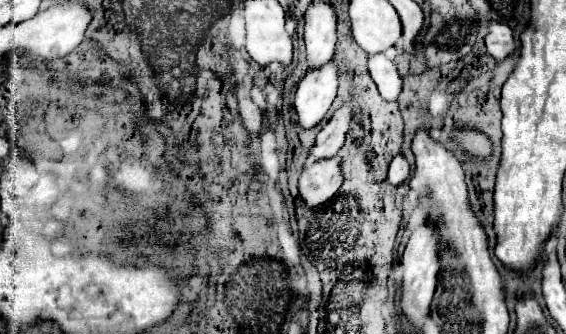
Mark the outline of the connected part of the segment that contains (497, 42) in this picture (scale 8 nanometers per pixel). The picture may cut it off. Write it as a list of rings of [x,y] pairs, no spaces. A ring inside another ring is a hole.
[[[490,23],[490,35],[486,37],[486,49],[496,61],[508,59],[516,51],[512,29],[502,23]]]

